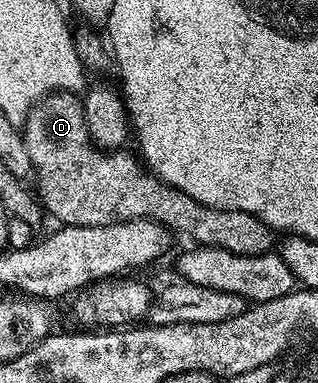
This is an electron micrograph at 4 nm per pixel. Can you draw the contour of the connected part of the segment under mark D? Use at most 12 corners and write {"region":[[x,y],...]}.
{"region":[[78,94],[21,124],[37,198],[69,226],[152,219],[199,247],[266,255],[253,213],[200,207],[92,143]]}

